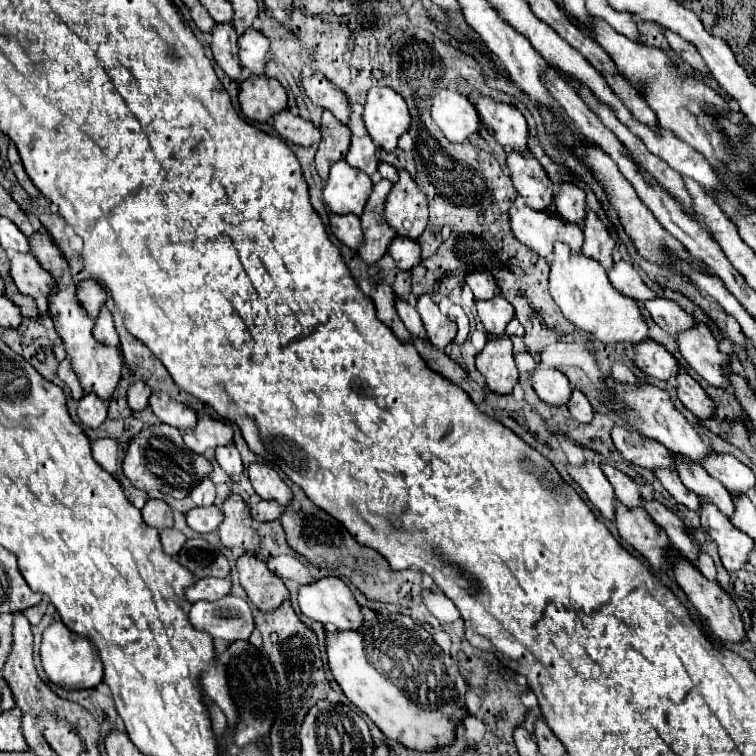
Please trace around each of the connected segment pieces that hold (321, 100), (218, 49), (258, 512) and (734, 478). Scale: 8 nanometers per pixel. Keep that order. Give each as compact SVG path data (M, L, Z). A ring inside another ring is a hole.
M313 72L311 76L303 74L301 84L313 104L333 112L335 118L341 120L343 124L349 122L349 108L347 108L345 94L341 94L341 90L335 88L335 84L329 82L323 74L319 74L319 72Z
M219 24L211 32L211 50L221 70L235 82L241 82L241 62L237 56L237 32L229 24Z
M261 500L259 504L251 506L251 516L257 522L271 522L271 520L277 520L283 514L283 510L285 510L285 506L277 504L277 502Z
M711 452L707 456L707 462L703 468L717 478L729 492L731 496L745 496L749 490L755 490L755 476L753 472L741 464L737 458L729 454L715 454Z

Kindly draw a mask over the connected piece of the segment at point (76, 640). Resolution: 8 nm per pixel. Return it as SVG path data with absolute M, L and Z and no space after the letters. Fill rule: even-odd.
M51 622L51 626L43 632L41 664L47 678L65 690L95 688L97 684L101 684L103 678L103 664L95 646L91 646L87 638L79 638L77 634L71 634L71 630L63 626L63 622Z

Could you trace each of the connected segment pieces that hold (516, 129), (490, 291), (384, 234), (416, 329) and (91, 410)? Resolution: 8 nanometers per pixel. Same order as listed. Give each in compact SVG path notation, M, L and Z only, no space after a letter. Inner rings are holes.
M479 94L475 98L475 110L479 112L481 124L495 136L501 146L519 152L527 150L529 128L525 116L515 106Z
M475 272L475 274L467 274L467 286L471 288L475 300L491 300L495 296L495 280L491 274L487 272Z
M389 180L375 182L373 192L371 192L371 196L365 204L363 216L361 216L365 240L363 240L363 246L359 248L359 256L367 264L379 262L385 256L387 246L395 238L395 232L387 226L387 222L383 222L383 202L385 202L391 186L393 184Z
M397 300L397 314L399 314L399 318L403 320L405 328L407 328L413 336L417 336L417 338L427 338L427 332L425 332L423 324L421 324L421 318L419 318L417 310L415 310L411 304L407 304L407 302L403 302L403 300Z
M85 394L79 400L77 416L79 416L81 424L85 424L89 428L99 428L103 424L103 420L107 418L107 402L103 402L101 398L95 398L95 394Z

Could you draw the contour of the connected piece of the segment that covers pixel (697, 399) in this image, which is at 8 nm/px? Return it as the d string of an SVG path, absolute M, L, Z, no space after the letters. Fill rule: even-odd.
M677 374L677 396L681 400L681 404L691 410L697 418L705 420L711 418L715 404L709 400L709 396L705 394L705 390L697 384L697 380L693 380L689 374Z

